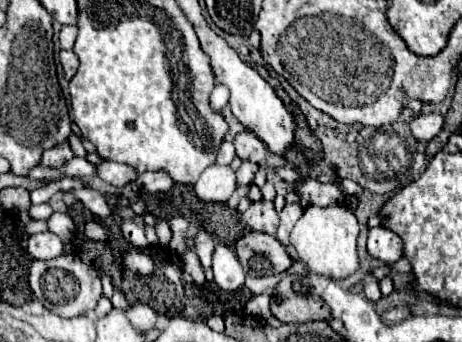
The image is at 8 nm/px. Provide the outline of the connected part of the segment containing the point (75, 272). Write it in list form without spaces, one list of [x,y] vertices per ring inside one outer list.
[[[63,254],[53,260],[33,260],[31,272],[29,272],[29,286],[35,292],[37,300],[43,302],[43,306],[63,318],[73,318],[87,314],[93,310],[101,298],[101,280],[93,266],[85,264],[75,254]]]

